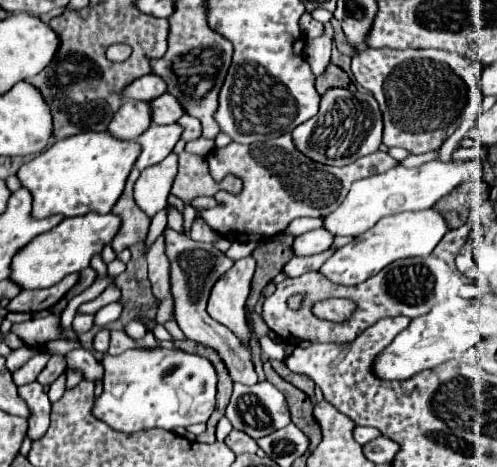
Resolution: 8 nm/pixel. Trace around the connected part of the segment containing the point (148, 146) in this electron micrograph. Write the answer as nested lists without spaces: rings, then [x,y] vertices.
[[[151,124],[151,128],[137,138],[143,152],[141,152],[135,168],[145,170],[147,166],[159,164],[165,156],[169,156],[173,152],[175,144],[181,138],[181,132],[183,132],[183,128],[179,124],[169,124],[169,126]]]

